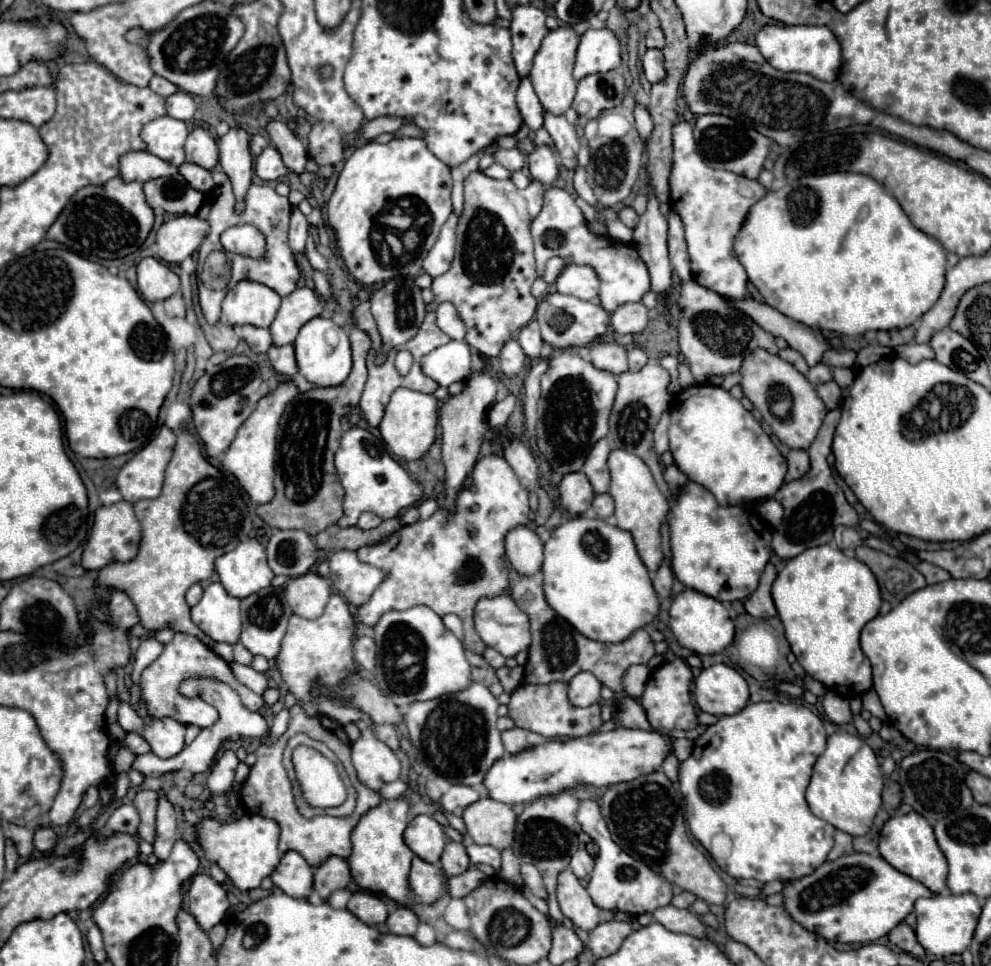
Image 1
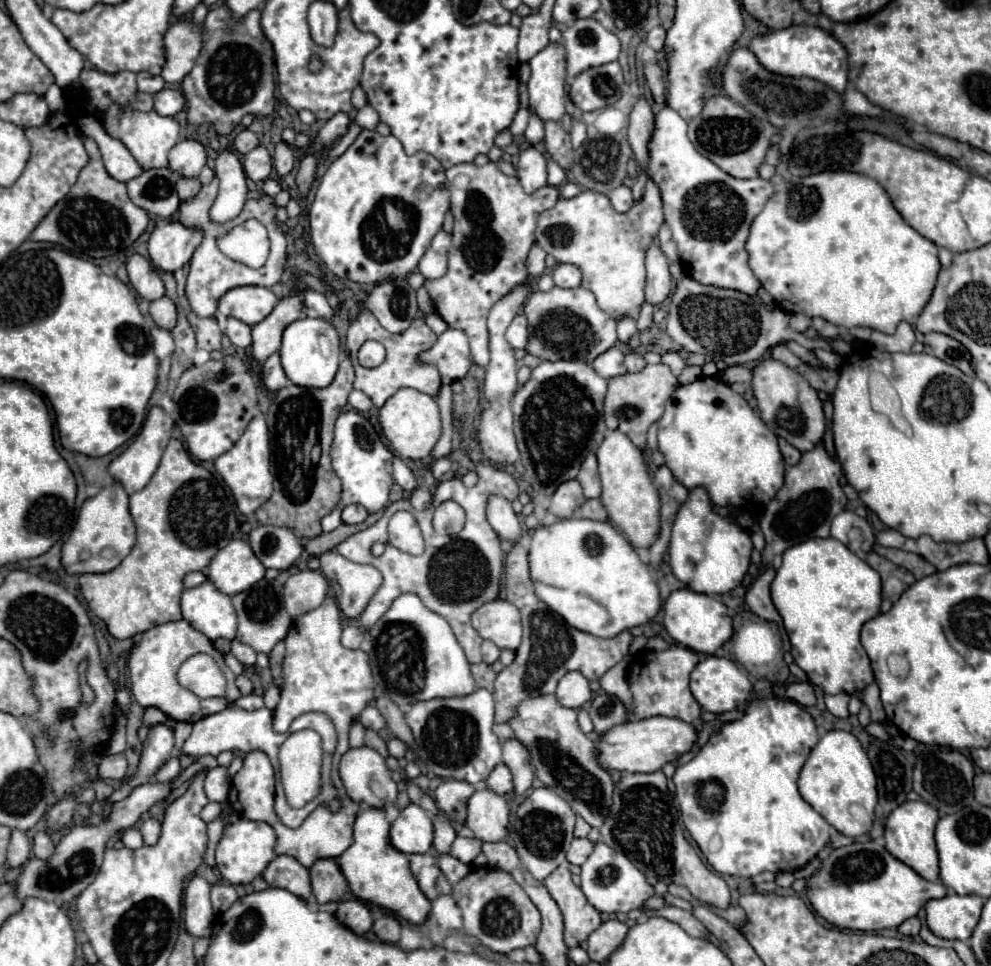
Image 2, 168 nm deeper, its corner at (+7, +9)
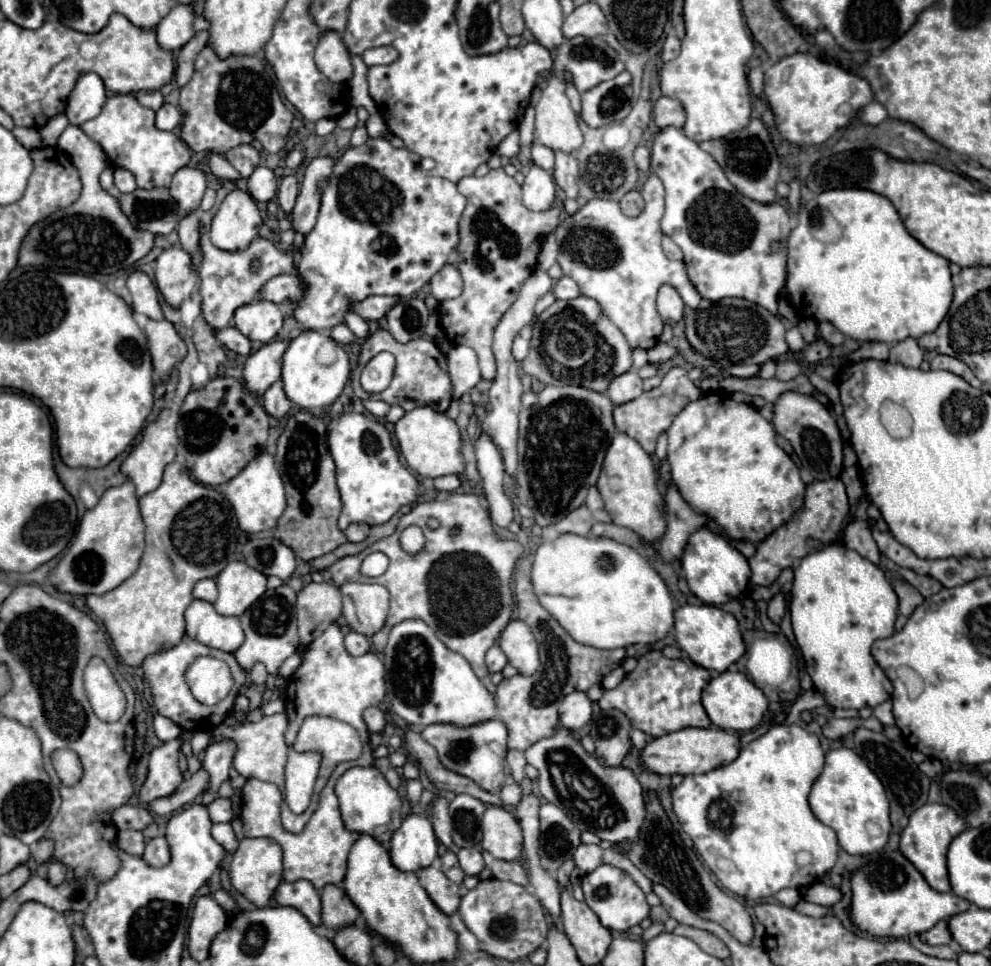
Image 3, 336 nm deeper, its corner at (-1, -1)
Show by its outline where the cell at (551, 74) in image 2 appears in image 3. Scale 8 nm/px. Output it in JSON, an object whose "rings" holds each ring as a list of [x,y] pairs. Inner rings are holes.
{"rings":[[[550,78],[536,104],[536,142],[552,150],[574,154],[582,144],[578,118],[570,108],[562,78]]]}

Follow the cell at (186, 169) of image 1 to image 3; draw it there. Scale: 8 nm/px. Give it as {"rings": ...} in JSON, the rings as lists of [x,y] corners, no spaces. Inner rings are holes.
{"rings":[[[190,212],[190,216],[184,216],[178,222],[178,236],[182,248],[192,254],[192,262],[200,264],[200,254],[198,254],[198,238],[200,238],[200,220],[196,212]]]}

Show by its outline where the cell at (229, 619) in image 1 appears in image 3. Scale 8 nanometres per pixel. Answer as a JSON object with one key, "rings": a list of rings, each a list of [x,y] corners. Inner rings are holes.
{"rings":[[[192,600],[192,604],[186,610],[186,634],[210,648],[218,648],[224,652],[234,652],[244,642],[244,630],[240,626],[238,616],[222,616],[214,610],[214,604],[206,600]]]}

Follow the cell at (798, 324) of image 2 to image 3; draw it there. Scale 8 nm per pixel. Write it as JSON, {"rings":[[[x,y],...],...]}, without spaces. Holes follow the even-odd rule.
{"rings":[[[794,326],[794,328],[790,328],[790,330],[786,332],[786,342],[788,342],[788,346],[790,346],[792,352],[800,352],[800,350],[804,350],[804,346],[806,346],[806,342],[804,342],[798,326]]]}

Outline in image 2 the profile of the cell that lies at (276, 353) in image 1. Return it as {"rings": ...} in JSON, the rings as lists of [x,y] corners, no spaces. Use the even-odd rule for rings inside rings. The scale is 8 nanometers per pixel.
{"rings":[[[272,354],[262,366],[262,382],[270,392],[278,392],[286,384],[286,374],[280,364],[280,356]]]}

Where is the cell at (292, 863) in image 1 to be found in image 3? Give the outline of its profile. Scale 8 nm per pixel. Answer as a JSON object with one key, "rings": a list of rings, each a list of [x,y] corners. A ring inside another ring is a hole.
{"rings":[[[282,880],[274,892],[274,900],[280,906],[298,908],[310,920],[310,924],[320,924],[320,894],[308,880]]]}

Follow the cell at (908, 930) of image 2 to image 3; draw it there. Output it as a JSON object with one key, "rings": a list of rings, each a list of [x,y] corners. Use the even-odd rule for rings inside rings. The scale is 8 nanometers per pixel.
{"rings":[[[940,920],[934,928],[922,932],[922,934],[920,934],[920,940],[926,942],[926,944],[950,944],[950,942],[952,942],[952,936],[950,936],[950,932],[948,932],[946,920]]]}

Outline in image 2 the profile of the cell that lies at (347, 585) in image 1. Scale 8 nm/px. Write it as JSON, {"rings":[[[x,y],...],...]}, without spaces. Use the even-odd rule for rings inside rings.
{"rings":[[[336,552],[320,556],[320,570],[348,618],[358,618],[382,584],[382,574],[374,566],[350,562]]]}

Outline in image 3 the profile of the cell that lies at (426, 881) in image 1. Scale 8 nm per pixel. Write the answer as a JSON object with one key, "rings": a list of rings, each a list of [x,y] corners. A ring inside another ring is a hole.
{"rings":[[[432,864],[428,868],[418,870],[420,884],[432,898],[432,902],[444,912],[444,914],[454,914],[460,906],[460,888],[452,880],[444,876],[438,864]]]}

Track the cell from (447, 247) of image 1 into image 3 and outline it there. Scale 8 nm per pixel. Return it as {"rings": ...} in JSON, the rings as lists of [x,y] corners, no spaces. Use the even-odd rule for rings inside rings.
{"rings":[[[446,264],[438,274],[434,274],[430,280],[430,292],[438,302],[460,296],[462,294],[462,276],[460,276],[458,268],[454,268],[452,264]]]}

